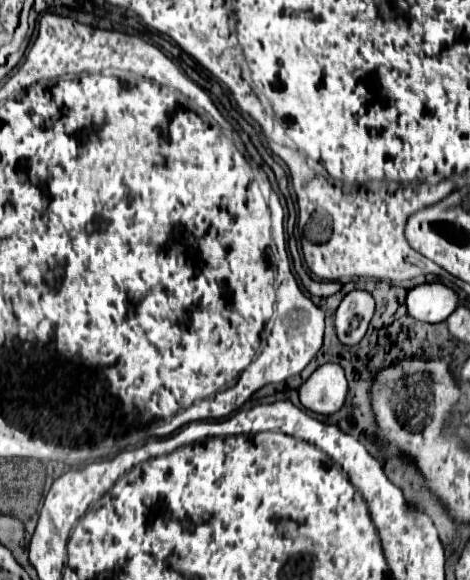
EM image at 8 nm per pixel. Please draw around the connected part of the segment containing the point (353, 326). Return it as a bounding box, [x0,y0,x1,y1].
[335,291,373,345]

